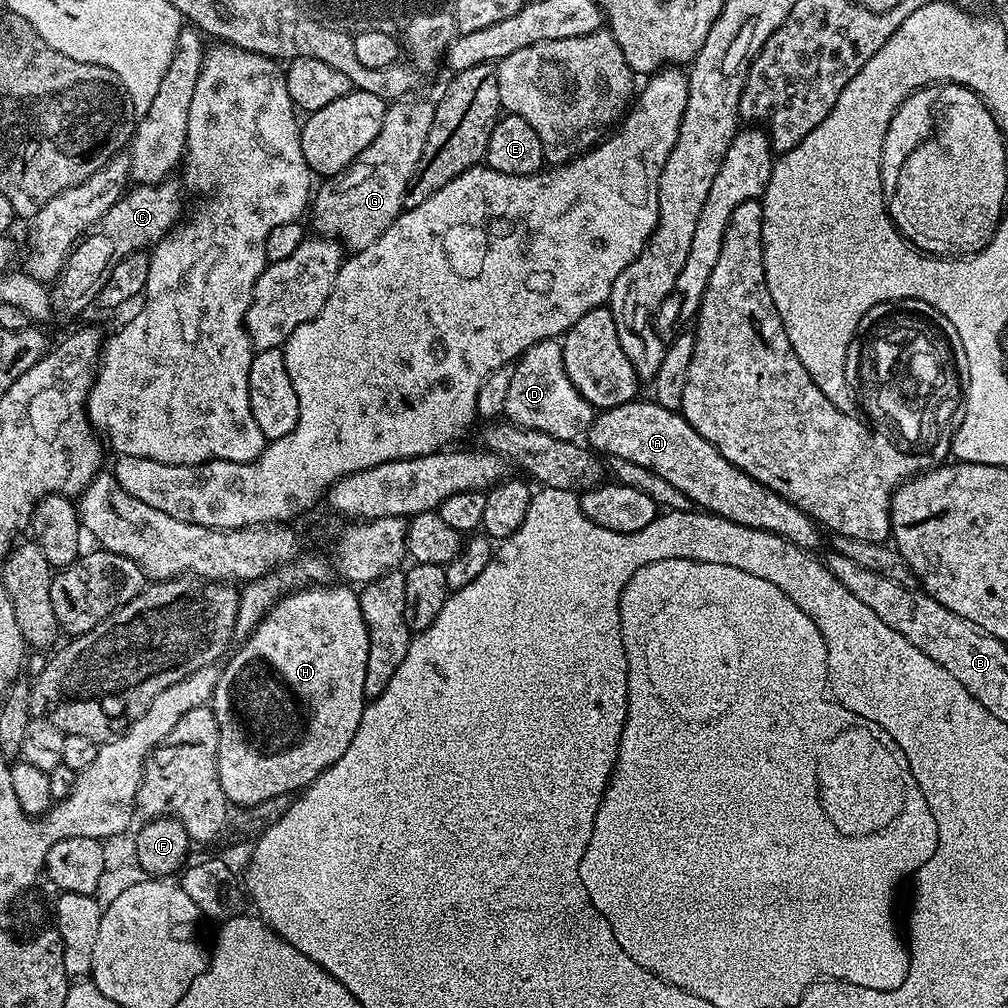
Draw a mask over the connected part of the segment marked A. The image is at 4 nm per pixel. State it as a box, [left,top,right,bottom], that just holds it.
[586,398,734,519]

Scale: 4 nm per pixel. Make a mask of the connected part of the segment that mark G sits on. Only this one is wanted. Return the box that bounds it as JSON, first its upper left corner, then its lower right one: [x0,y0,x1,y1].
[310,98,435,253]

